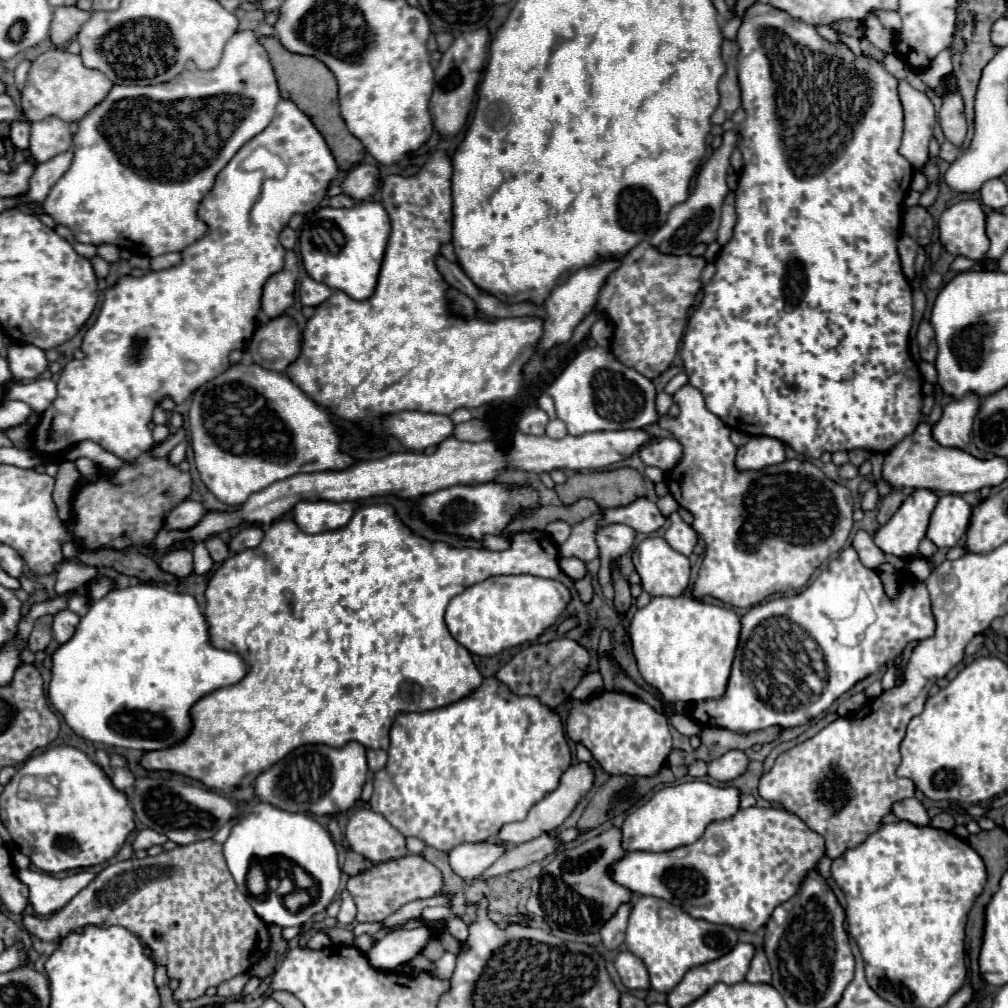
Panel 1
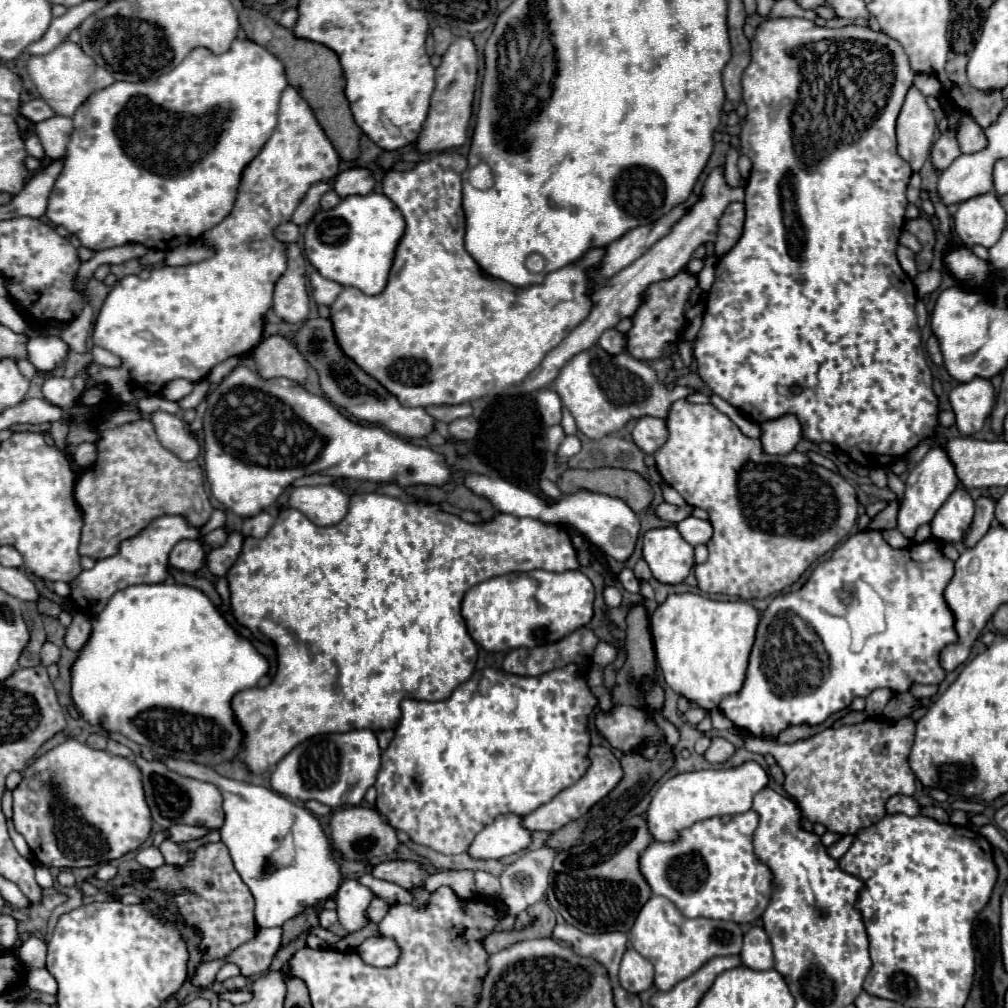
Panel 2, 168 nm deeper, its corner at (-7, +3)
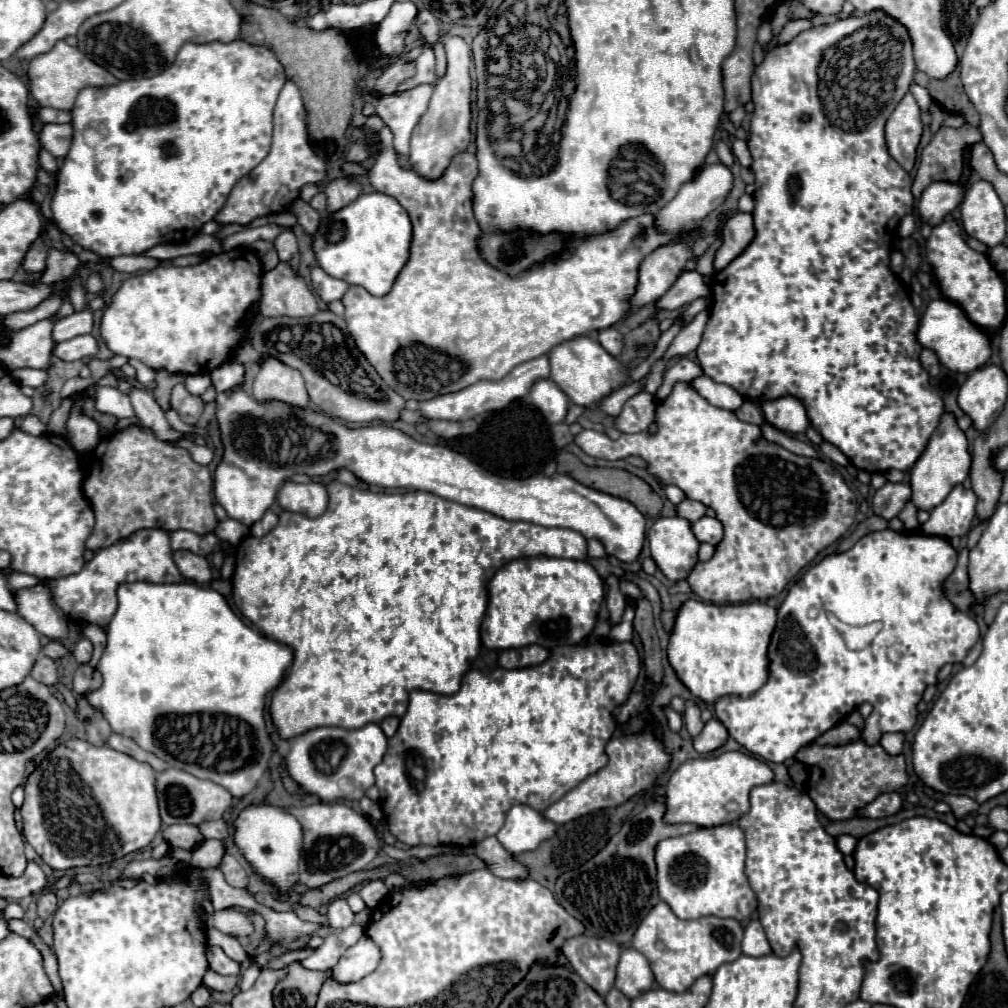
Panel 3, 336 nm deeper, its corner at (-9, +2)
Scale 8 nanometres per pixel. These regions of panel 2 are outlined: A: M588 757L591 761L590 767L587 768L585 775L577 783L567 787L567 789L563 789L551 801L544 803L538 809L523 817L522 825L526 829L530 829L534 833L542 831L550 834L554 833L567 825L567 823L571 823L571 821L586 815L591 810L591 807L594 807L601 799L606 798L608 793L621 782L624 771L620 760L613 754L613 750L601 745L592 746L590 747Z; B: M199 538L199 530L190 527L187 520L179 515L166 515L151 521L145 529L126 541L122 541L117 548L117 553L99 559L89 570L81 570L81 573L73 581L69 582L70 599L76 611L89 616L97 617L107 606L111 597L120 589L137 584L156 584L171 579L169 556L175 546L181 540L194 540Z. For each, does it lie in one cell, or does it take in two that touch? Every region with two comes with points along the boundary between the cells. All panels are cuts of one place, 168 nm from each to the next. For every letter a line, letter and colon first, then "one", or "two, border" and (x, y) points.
A: one
B: one

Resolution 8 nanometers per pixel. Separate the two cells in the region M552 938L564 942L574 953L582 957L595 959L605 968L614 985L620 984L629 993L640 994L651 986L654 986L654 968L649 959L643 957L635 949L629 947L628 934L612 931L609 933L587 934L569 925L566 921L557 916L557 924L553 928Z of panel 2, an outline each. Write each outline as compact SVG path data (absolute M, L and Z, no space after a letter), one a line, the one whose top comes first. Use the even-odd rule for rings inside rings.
M557 916L552 938L564 942L574 953L595 959L605 968L614 985L618 982L619 968L625 950L629 948L628 934L612 931L609 933L587 934L569 925Z
M632 947L627 948L621 960L617 983L634 994L650 989L654 986L654 968L651 961Z

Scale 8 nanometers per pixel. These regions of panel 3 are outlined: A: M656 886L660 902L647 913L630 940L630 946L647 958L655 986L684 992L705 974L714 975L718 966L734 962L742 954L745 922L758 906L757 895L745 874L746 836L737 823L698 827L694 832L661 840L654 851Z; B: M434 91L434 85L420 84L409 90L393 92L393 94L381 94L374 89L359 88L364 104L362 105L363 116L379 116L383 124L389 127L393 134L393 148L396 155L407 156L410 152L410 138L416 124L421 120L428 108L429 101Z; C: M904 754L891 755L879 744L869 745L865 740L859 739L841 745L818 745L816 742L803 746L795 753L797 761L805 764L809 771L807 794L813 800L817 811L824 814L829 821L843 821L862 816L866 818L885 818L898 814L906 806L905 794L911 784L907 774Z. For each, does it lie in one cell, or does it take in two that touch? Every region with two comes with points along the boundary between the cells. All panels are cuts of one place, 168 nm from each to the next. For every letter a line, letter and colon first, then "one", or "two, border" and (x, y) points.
A: two, border (660, 901), (684, 919), (717, 915), (737, 919), (742, 923)
B: one
C: two, border (903, 796), (898, 792), (882, 793), (868, 803), (859, 812), (860, 815)

